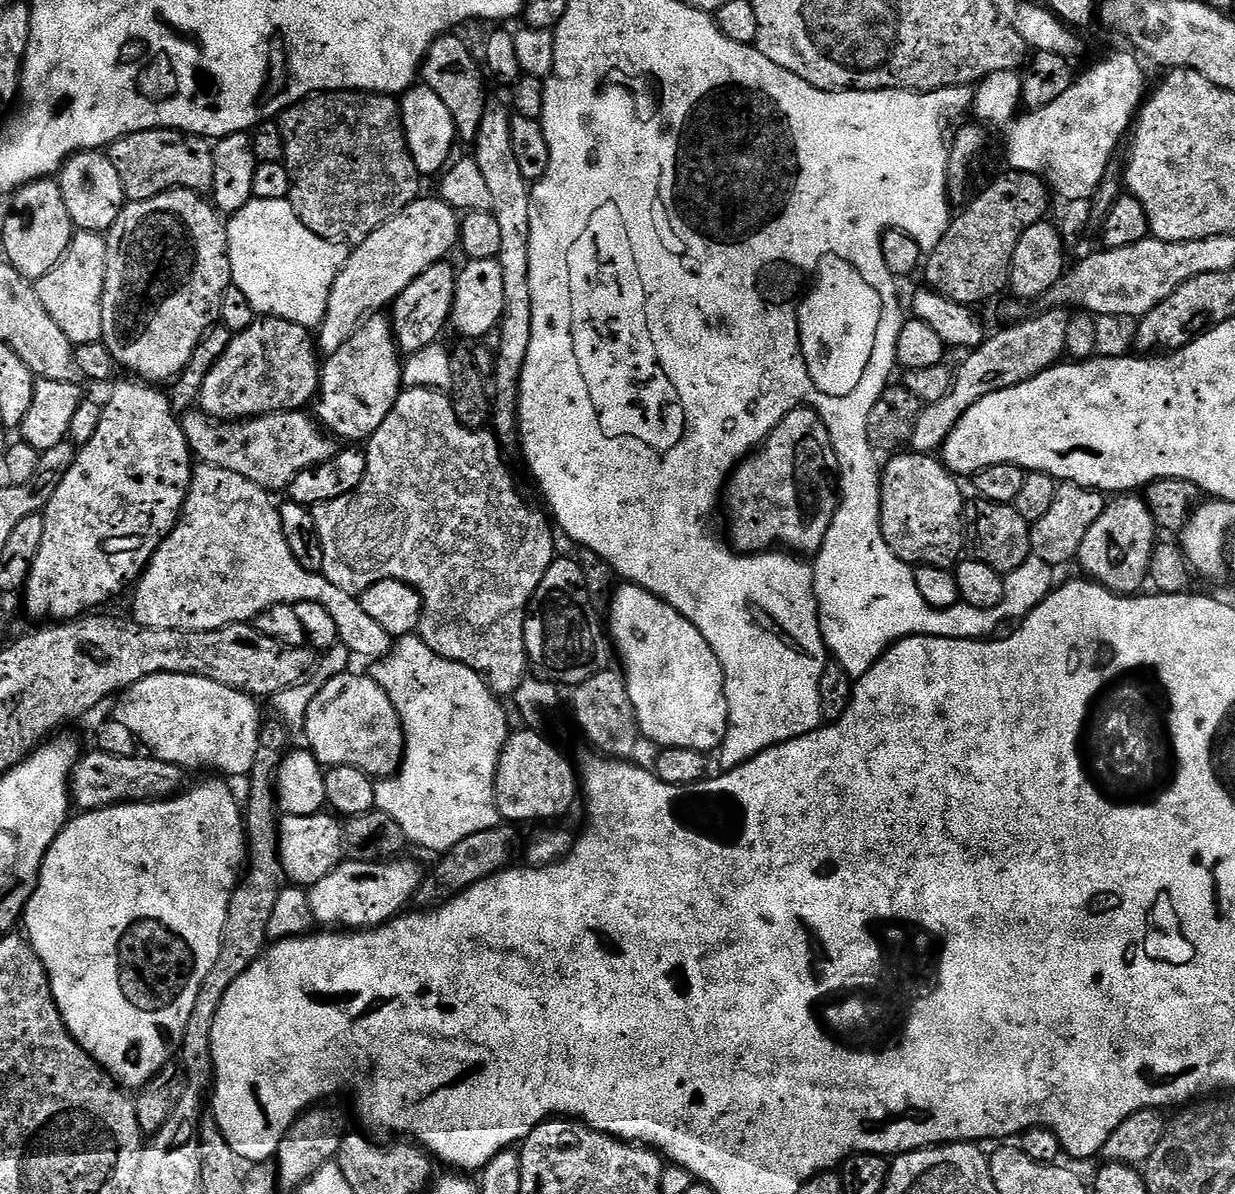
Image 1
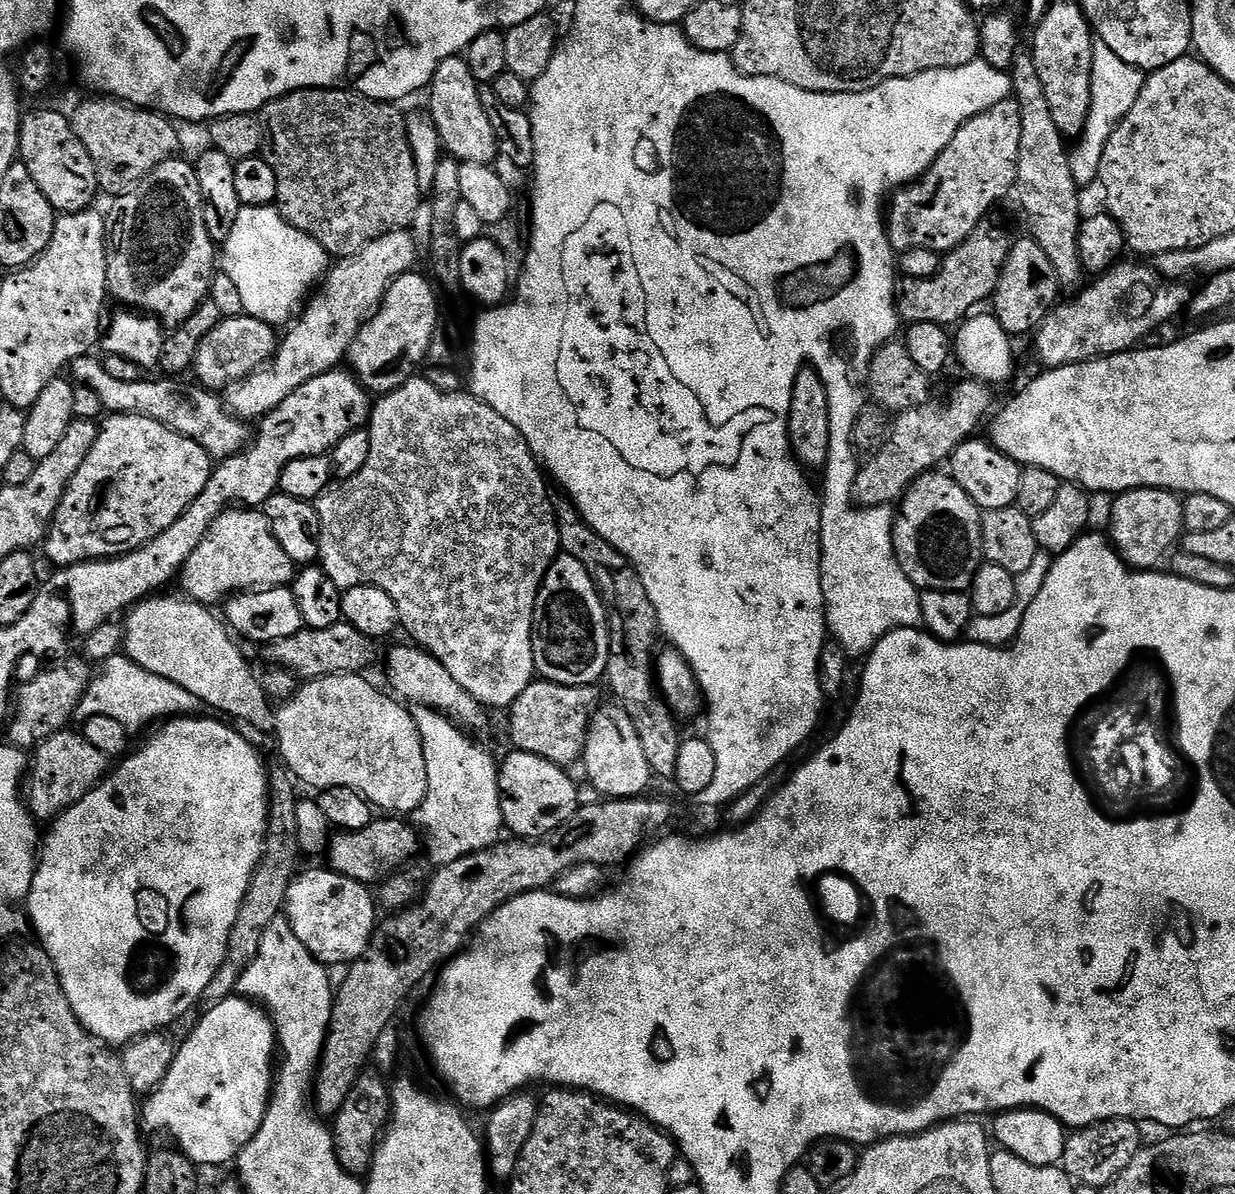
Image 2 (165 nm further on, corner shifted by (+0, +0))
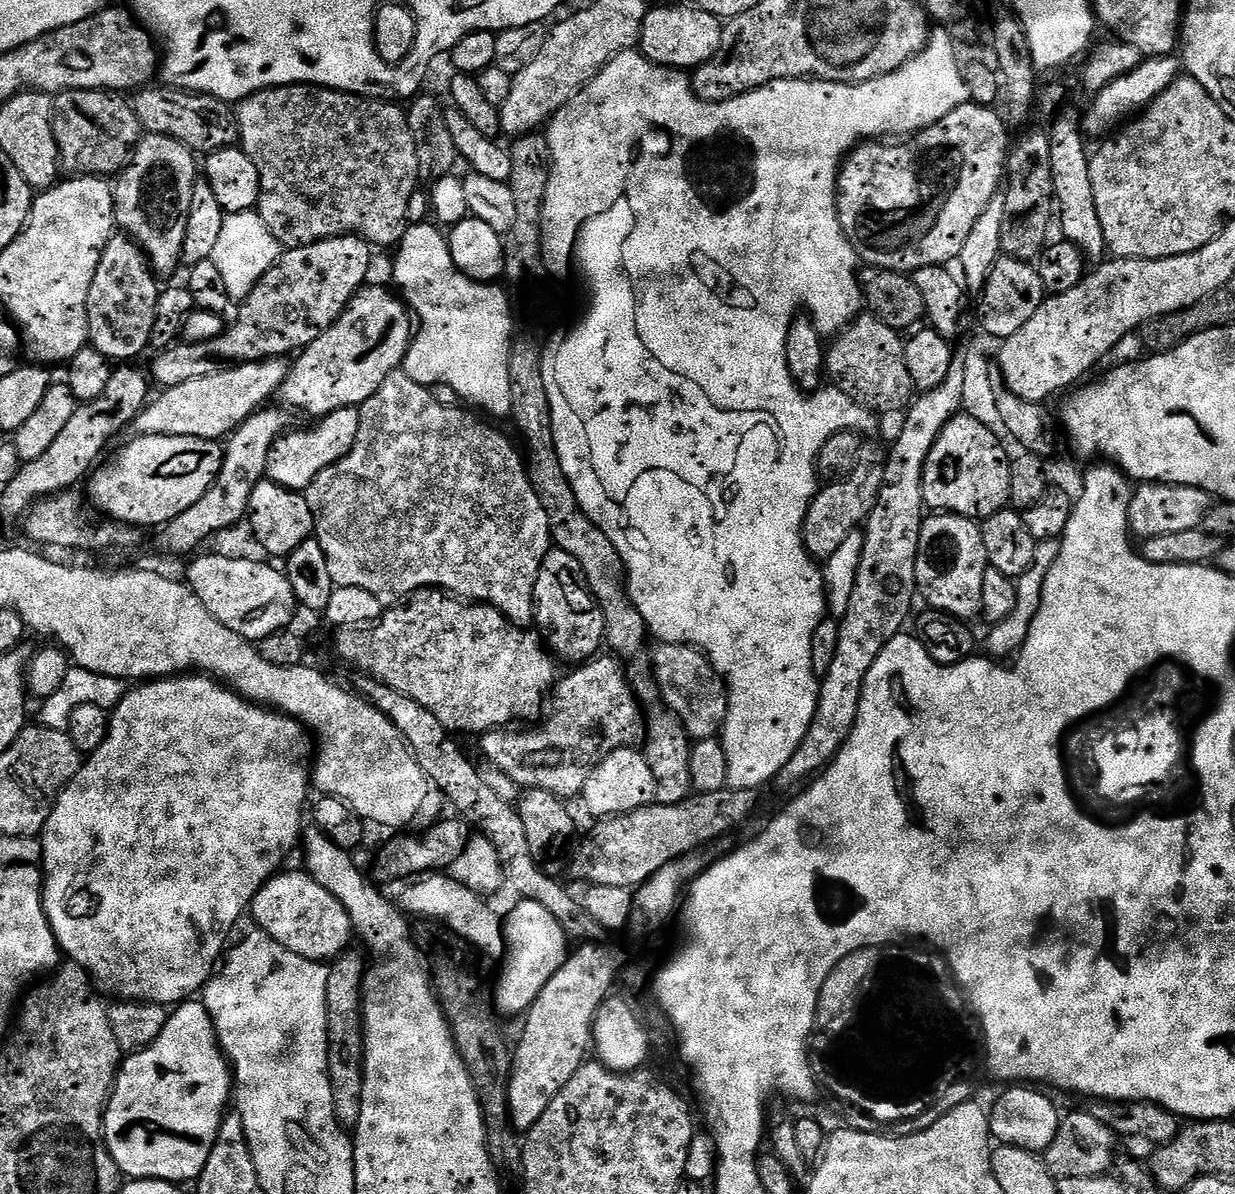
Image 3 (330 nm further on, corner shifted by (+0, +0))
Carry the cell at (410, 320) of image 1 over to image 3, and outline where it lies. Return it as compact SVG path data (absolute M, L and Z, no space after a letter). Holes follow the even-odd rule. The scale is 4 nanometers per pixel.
M372 287L361 288L338 322L295 357L278 393L285 409L323 418L343 408L359 408L390 374L401 371L412 345L413 313L395 291Z

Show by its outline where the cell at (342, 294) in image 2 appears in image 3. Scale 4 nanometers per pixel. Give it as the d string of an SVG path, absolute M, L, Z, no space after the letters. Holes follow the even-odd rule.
M287 359L259 360L253 364L243 364L237 368L228 368L225 372L210 374L210 378L198 378L191 382L182 382L182 386L163 389L160 397L153 399L138 414L134 425L136 436L193 436L207 440L223 441L236 431L237 426L246 422L261 408L269 403L268 400L279 393L282 382L287 378L290 364Z

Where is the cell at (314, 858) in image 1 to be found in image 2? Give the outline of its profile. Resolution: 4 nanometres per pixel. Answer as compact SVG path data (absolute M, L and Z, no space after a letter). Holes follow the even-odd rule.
M376 818L373 819L370 826L366 826L361 832L337 831L328 841L327 867L346 878L354 878L358 882L369 886L383 881L391 876L393 872L401 871L407 865L404 863L419 848L420 851L422 848L421 833L411 823L408 825L404 820L407 819Z

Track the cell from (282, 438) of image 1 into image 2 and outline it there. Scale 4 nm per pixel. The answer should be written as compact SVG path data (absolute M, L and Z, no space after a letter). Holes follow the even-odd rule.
M89 354L73 360L70 365L71 379L77 385L94 390L94 394L98 394L98 398L102 398L102 406L105 413L121 416L122 414L138 414L146 418L154 418L154 422L162 422L162 426L166 426L170 430L174 430L178 434L182 434L186 438L190 438L194 442L198 442L198 446L205 448L212 457L213 461L228 460L234 454L238 454L243 448L248 447L254 439L254 432L249 421L241 420L235 412L226 407L225 401L220 400L215 391L209 390L199 383L183 384L185 381L180 378L159 378L160 380L148 380L141 378L138 382L121 382L119 378L114 378L114 374L110 374L104 368L103 363L99 359L95 360L95 355Z

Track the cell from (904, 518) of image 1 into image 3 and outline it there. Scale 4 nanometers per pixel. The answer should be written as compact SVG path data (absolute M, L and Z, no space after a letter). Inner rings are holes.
M936 512L925 519L920 528L918 558L916 559L916 590L919 599L925 600L929 609L945 612L965 622L977 619L982 610L982 578L986 578L989 568L986 546L982 546L980 524L975 520L959 516L953 512Z

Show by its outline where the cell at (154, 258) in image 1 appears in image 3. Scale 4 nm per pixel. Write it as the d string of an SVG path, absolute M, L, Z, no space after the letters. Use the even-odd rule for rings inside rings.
M145 135L132 152L132 161L119 173L114 184L116 222L123 235L132 237L136 245L148 255L153 273L172 272L181 267L184 258L187 226L190 222L190 202L198 179L197 157L192 149L169 136Z

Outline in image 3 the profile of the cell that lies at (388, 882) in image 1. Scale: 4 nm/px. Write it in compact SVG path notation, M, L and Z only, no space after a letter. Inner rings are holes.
M281 871L279 874L272 876L258 890L250 905L250 916L256 919L255 927L266 933L274 942L286 946L294 954L298 954L307 960L319 960L321 962L331 962L342 953L349 951L351 940L354 940L354 929L350 914L346 912L346 906L326 890L326 886L318 886L314 878L308 876L307 871L300 872Z

